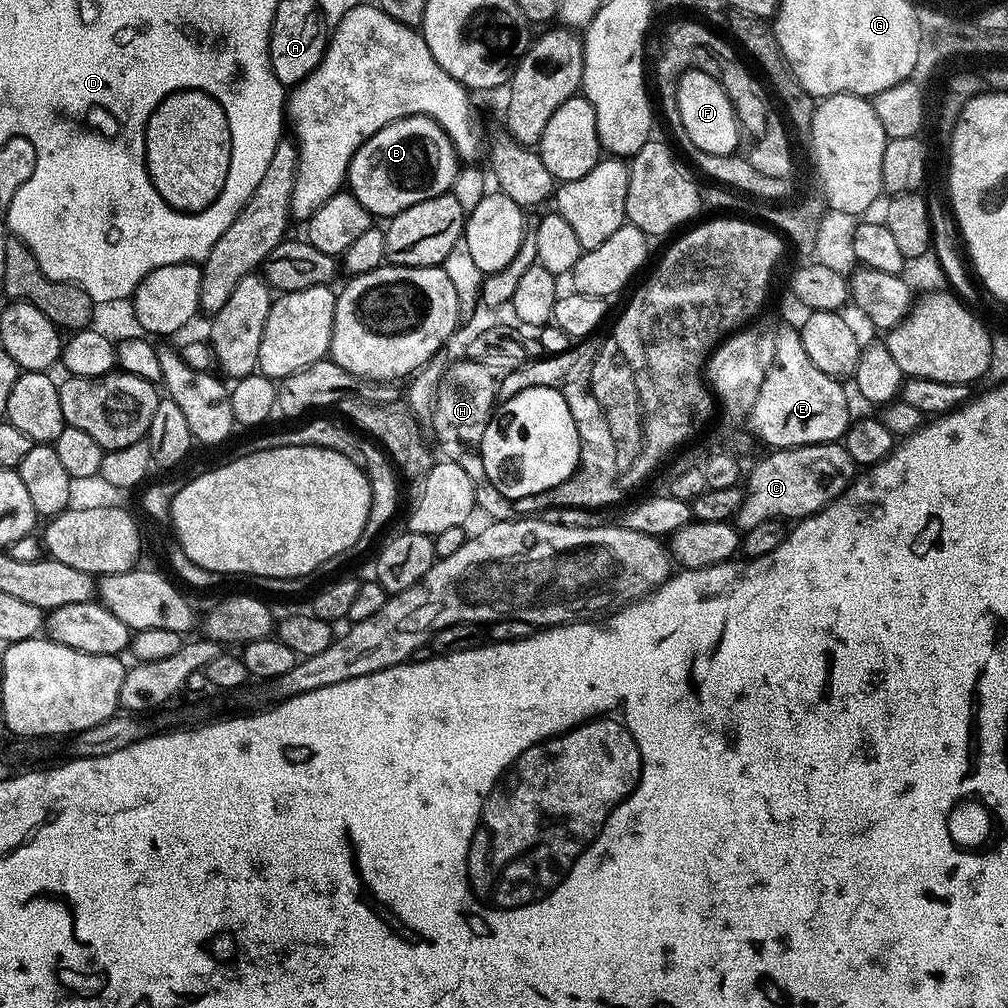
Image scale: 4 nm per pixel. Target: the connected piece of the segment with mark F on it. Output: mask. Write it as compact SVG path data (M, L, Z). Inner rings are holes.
M688 68L677 82L678 114L682 114L684 132L690 134L690 142L706 154L733 155L740 146L740 123L732 109L726 90L708 73Z

